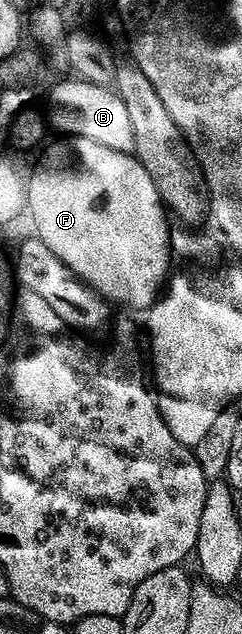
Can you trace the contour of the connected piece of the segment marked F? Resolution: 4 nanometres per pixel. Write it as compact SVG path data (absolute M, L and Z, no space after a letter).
M72 138L64 143L68 144L54 145L41 158L40 165L32 172L32 177L29 175L26 180L26 212L27 215L32 215L32 224L36 227L36 230L34 230L35 235L40 237L42 242L62 260L65 266L70 268L77 279L88 284L106 301L116 306L117 304L125 304L128 308L141 308L141 310L151 308L154 301L156 301L156 297L160 295L165 287L170 275L168 263L173 263L174 260L172 247L168 241L170 216L160 200L158 190L154 186L154 178L150 178L150 174L146 174L146 166L142 166L142 162L138 162L131 152L110 150L110 146L101 146L99 142L90 142L86 138Z

